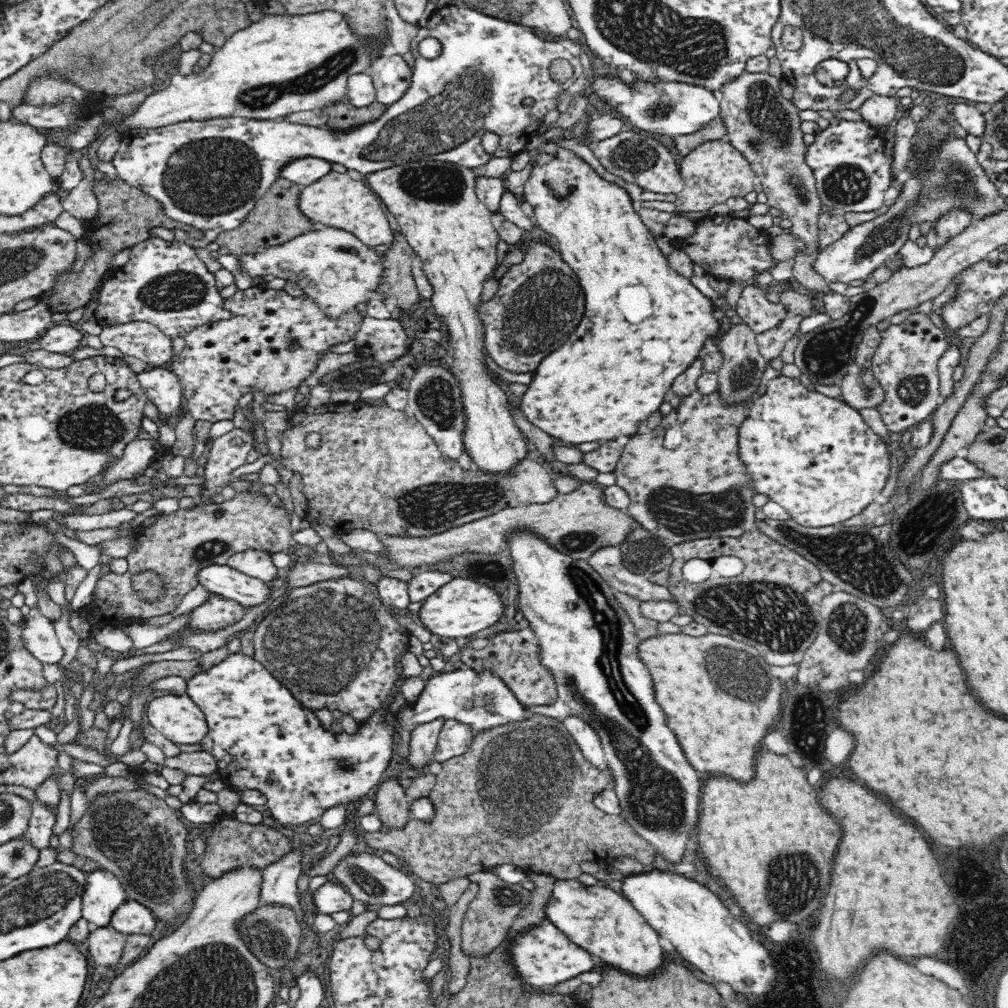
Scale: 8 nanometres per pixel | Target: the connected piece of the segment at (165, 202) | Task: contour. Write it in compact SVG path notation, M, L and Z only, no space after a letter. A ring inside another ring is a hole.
M452 4L437 7L426 26L418 26L418 33L411 41L410 52L416 64L408 90L396 102L387 106L378 120L342 132L322 126L292 124L286 120L242 117L186 120L160 128L124 132L118 152L110 164L114 164L118 176L125 183L140 188L156 199L162 205L162 212L169 222L175 220L202 230L202 238L198 240L190 238L186 231L174 228L172 231L176 241L192 248L204 248L214 242L221 232L239 228L254 208L256 200L264 196L276 179L281 178L279 172L285 162L295 158L316 157L330 163L336 162L364 176L410 161L444 161L469 169L482 166L489 161L489 154L484 151L481 143L485 132L494 132L500 137L494 156L511 158L528 150L537 142L538 128L542 126L544 115L557 108L560 92L570 88L577 78L586 74L580 62L582 51L578 41L567 37L540 37L530 27ZM424 38L437 38L440 41L442 50L438 58L430 60L421 56L418 46ZM554 60L567 60L573 68L572 76L562 84L550 76L550 66ZM524 98L533 98L534 105L522 105Z

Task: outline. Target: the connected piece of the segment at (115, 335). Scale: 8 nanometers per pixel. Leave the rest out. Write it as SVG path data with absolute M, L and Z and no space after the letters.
M144 321L104 326L99 336L104 347L114 347L126 356L140 358L149 368L167 367L176 355L172 339Z

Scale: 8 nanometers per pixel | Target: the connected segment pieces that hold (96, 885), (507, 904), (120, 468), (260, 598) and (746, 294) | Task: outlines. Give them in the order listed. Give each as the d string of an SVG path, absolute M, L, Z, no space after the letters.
M106 869L90 871L81 898L81 913L91 928L108 926L114 911L128 899L124 887Z
M489 870L480 871L469 876L471 883L478 884L479 890L476 897L469 902L466 914L461 924L461 949L466 956L488 956L494 948L500 946L508 935L508 930L512 923L517 919L518 914L529 903L531 899L530 892L522 887L522 881L517 884L509 884L504 882L492 874Z
M147 436L129 442L118 462L114 466L108 466L108 470L104 469L101 472L104 473L104 478L98 479L92 487L110 486L122 479L136 479L144 473L160 446L161 444L156 439Z
M227 564L206 565L198 570L196 578L210 593L220 594L243 606L262 606L272 594L266 582L252 578Z
M747 283L744 290L742 290L742 296L738 300L736 311L738 316L740 316L741 320L748 324L750 330L755 334L760 334L762 332L766 332L772 328L776 328L783 318L786 318L786 315L790 315L790 312L784 309L784 305L772 304L772 302L768 302L766 295L770 290L773 291L782 291L781 289L774 290L774 286L765 286L765 287L757 287L752 283Z

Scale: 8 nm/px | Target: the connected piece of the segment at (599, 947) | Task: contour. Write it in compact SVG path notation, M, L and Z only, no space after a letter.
M556 880L552 896L544 907L547 919L574 944L581 946L602 964L612 964L630 974L654 974L666 954L658 943L659 934L633 907L633 904L611 888L601 884L583 886L579 880Z

